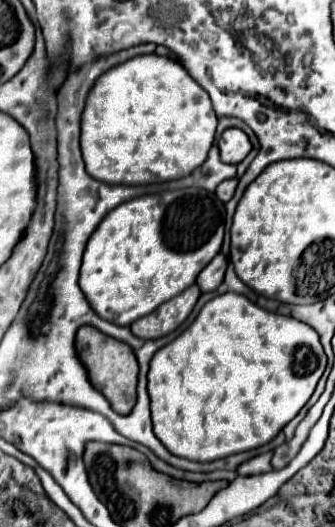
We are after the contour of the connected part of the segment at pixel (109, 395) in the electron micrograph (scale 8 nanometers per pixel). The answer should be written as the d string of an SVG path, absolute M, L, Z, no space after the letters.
M82 326L76 334L76 350L82 360L82 364L88 370L90 382L96 390L100 390L106 400L112 404L114 412L128 414L132 406L136 404L136 382L138 382L138 362L134 356L134 350L112 336L102 334L94 326Z

